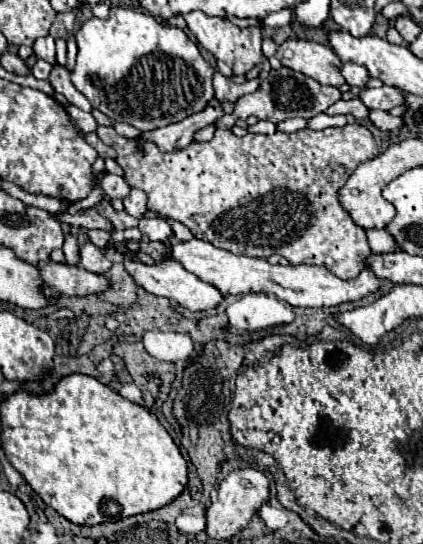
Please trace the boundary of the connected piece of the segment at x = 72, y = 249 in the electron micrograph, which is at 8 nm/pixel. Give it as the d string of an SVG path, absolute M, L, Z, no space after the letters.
M73 235L65 237L63 253L65 253L65 265L77 265L79 263L79 247L77 247L77 239Z

